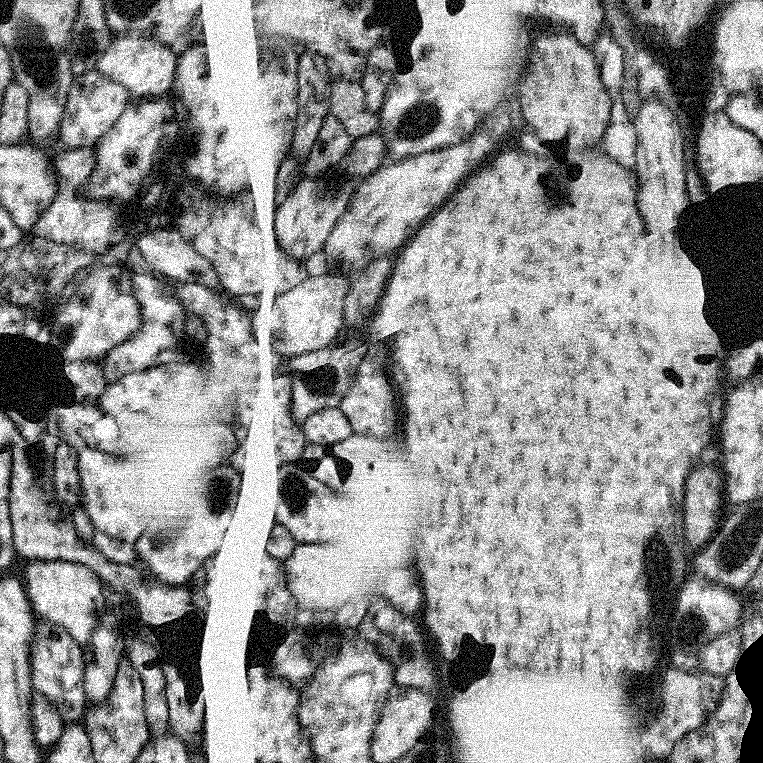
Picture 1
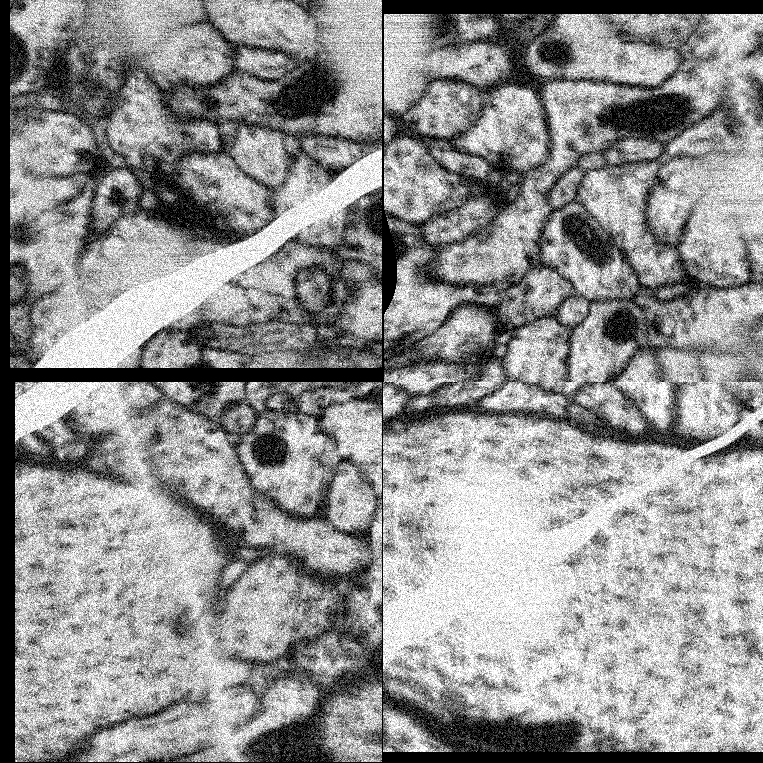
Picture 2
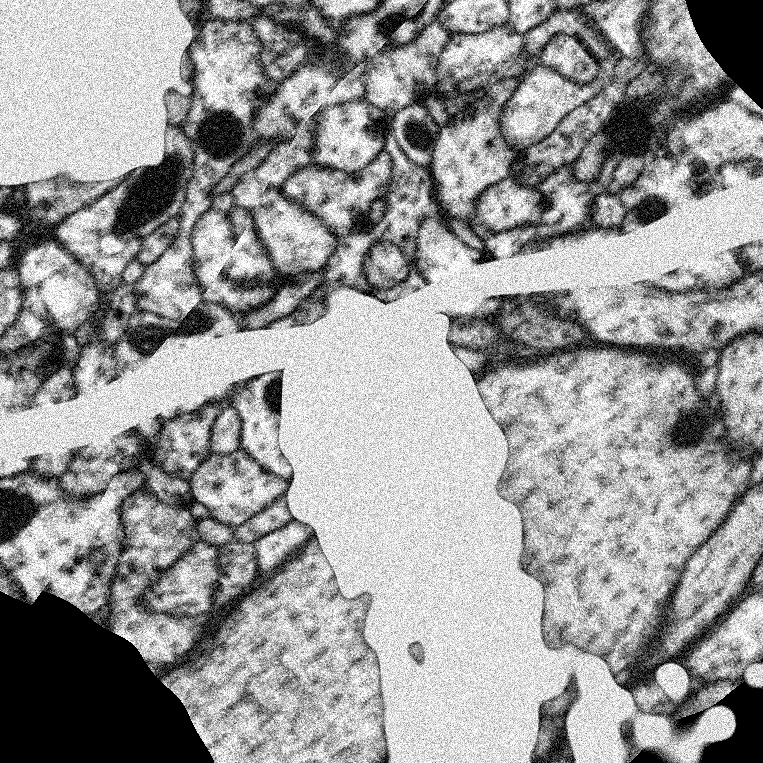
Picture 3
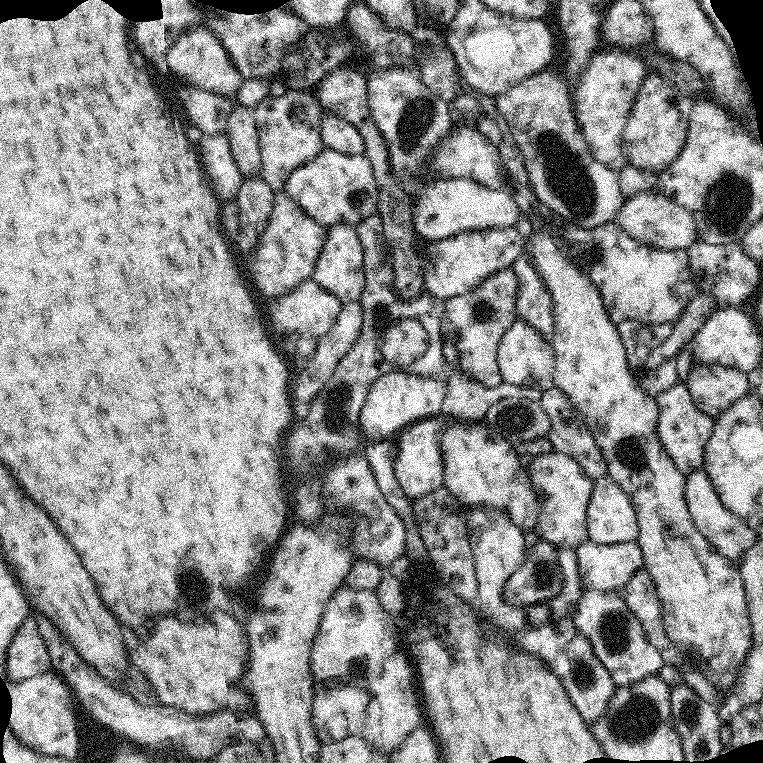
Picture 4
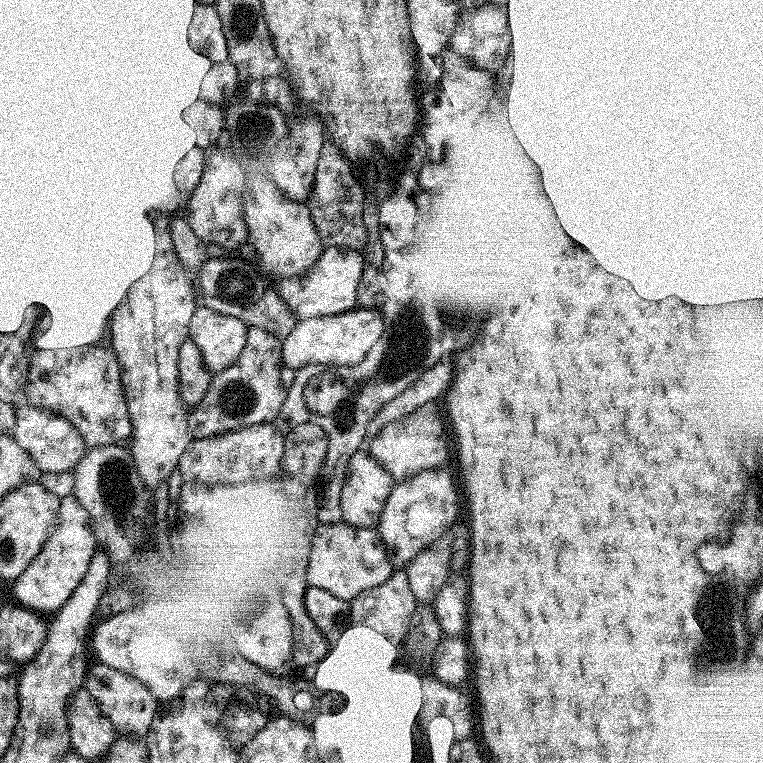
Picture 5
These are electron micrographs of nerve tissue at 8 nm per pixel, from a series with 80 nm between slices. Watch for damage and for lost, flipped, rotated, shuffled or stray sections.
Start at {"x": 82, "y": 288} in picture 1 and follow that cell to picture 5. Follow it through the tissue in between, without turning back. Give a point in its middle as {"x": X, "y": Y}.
{"x": 222, "y": 338}

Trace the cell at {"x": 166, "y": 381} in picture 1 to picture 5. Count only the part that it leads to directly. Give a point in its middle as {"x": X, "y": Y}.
{"x": 254, "y": 453}

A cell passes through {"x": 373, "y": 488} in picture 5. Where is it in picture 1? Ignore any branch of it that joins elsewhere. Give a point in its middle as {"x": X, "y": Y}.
{"x": 330, "y": 426}

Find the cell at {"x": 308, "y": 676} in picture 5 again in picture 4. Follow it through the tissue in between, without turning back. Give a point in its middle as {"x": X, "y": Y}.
{"x": 336, "y": 133}

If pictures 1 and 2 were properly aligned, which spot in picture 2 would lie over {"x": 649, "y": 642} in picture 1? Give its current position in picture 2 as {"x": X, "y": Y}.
{"x": 499, "y": 734}

